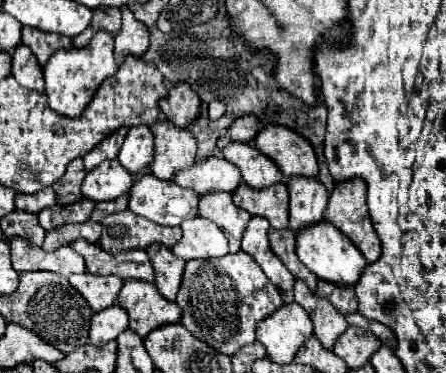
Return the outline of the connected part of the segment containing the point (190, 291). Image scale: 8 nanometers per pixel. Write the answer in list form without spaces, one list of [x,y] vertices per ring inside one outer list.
[[[246,252],[226,254],[216,260],[190,260],[176,296],[182,308],[182,326],[218,352],[232,356],[256,340],[256,322],[282,306],[280,290],[264,276],[262,268]]]

